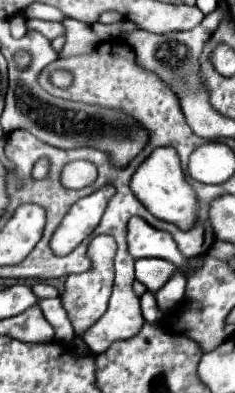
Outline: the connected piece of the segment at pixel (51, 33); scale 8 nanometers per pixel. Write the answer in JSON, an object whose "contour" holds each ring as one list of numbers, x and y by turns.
{"contour":[[25,19,25,25,27,29,35,29,39,33,43,33,47,39,55,39,59,35,65,33,63,25,61,23,55,23,55,21,41,21,41,19]]}

